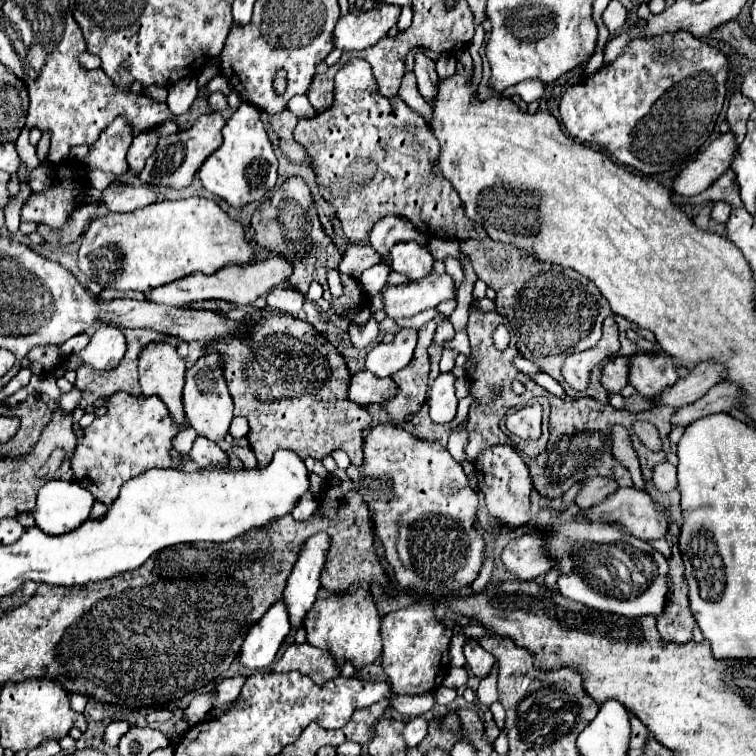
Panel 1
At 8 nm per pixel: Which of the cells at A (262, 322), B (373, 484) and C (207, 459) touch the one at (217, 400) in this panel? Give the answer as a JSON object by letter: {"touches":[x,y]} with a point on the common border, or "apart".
{"A":{"touches":[224,378]},"B":"apart","C":{"touches":[217,445]}}

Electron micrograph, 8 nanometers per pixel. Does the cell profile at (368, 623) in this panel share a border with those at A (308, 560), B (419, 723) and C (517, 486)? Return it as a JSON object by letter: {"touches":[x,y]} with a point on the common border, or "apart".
{"A":{"touches":[309,609]},"B":"apart","C":"apart"}

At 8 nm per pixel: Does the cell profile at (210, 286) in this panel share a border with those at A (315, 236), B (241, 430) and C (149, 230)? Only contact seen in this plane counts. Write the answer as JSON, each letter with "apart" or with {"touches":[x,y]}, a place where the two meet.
{"A":{"touches":[291,264]},"B":"apart","C":{"touches":[199,272]}}

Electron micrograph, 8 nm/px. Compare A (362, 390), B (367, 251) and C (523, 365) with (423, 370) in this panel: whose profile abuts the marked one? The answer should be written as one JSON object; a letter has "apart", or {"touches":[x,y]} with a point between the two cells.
{"A":{"touches":[395,392]},"B":"apart","C":"apart"}

